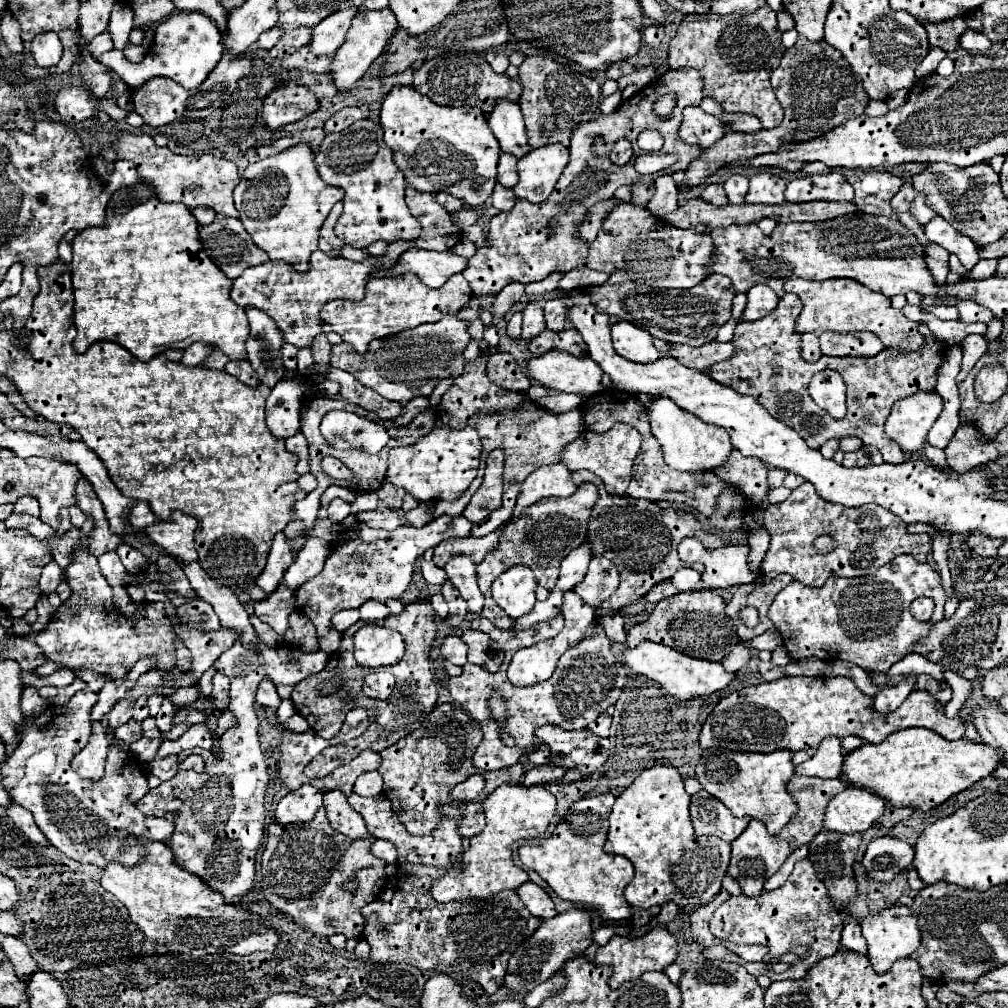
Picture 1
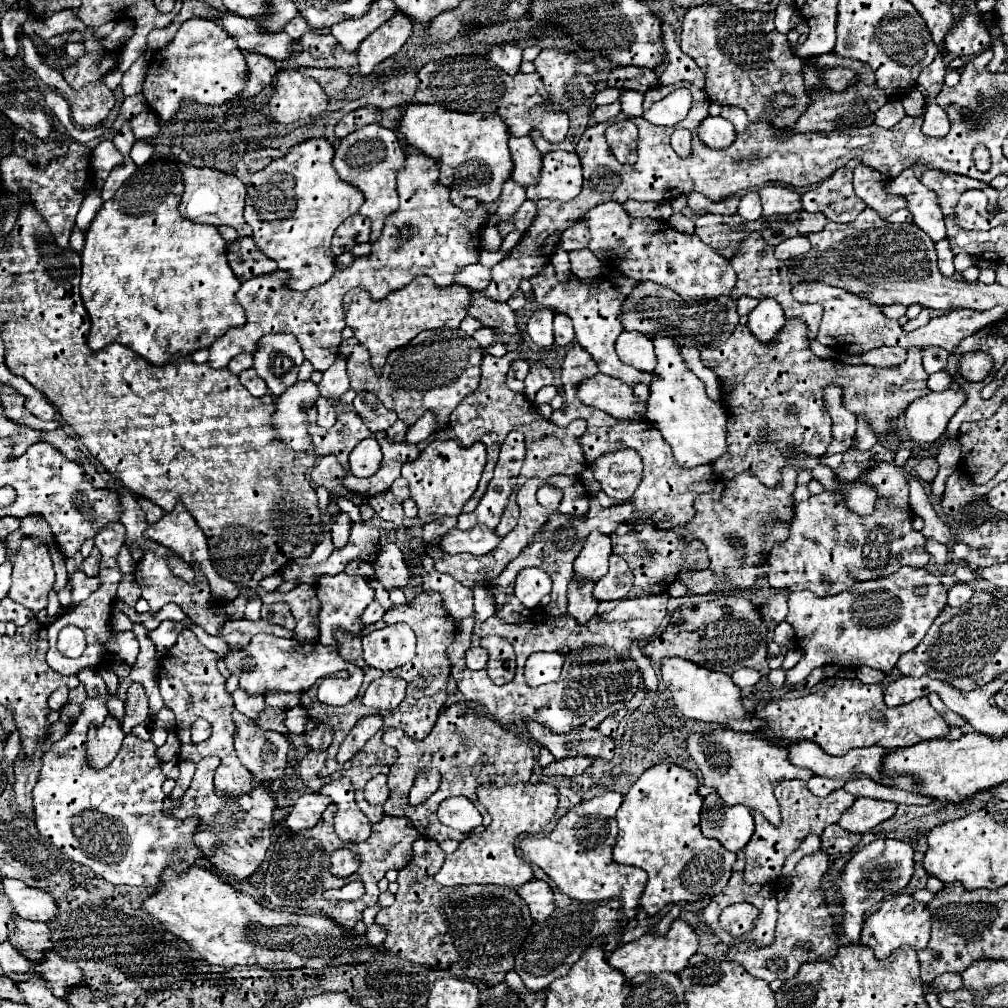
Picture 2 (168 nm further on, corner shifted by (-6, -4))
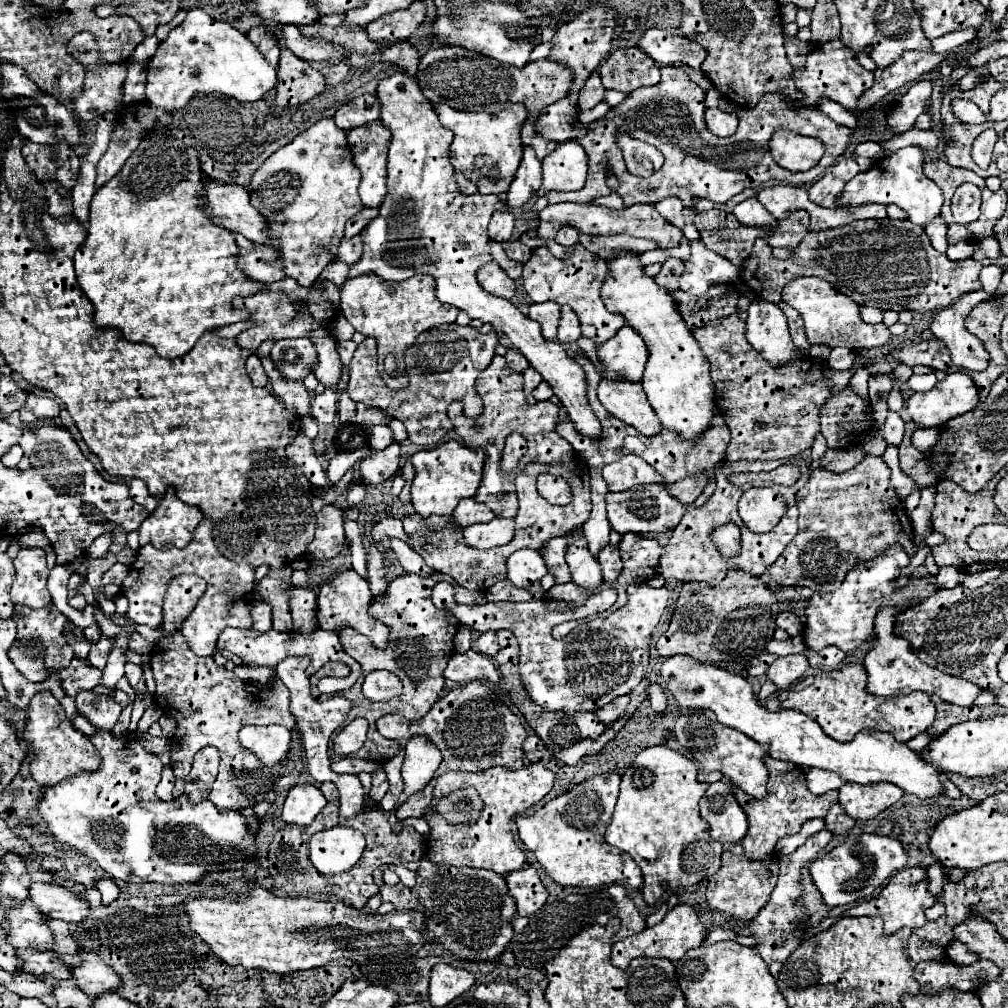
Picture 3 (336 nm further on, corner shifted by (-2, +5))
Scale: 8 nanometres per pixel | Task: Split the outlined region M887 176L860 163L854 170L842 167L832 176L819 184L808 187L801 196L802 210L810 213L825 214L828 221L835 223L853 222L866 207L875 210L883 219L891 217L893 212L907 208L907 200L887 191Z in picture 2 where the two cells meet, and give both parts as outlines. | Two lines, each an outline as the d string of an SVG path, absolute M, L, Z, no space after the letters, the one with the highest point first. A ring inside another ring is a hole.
M862 163L853 170L855 194L883 219L891 217L897 210L907 208L907 200L887 191L887 181L887 176Z
M842 167L819 184L808 187L801 196L802 210L825 214L835 223L853 222L867 207L855 194L853 170Z

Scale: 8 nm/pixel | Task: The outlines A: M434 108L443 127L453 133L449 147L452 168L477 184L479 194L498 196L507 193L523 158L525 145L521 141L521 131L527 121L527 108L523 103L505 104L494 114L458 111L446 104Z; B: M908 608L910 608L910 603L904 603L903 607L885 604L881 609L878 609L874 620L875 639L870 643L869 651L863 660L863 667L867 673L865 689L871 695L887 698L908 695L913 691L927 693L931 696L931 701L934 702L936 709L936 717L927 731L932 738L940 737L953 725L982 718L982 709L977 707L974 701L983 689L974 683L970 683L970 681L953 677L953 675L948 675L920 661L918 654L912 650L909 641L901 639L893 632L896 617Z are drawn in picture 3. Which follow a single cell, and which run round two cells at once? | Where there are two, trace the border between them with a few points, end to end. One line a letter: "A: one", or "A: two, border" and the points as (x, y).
A: one
B: two, border (930, 695), (935, 694), (939, 698), (959, 706), (973, 704)

